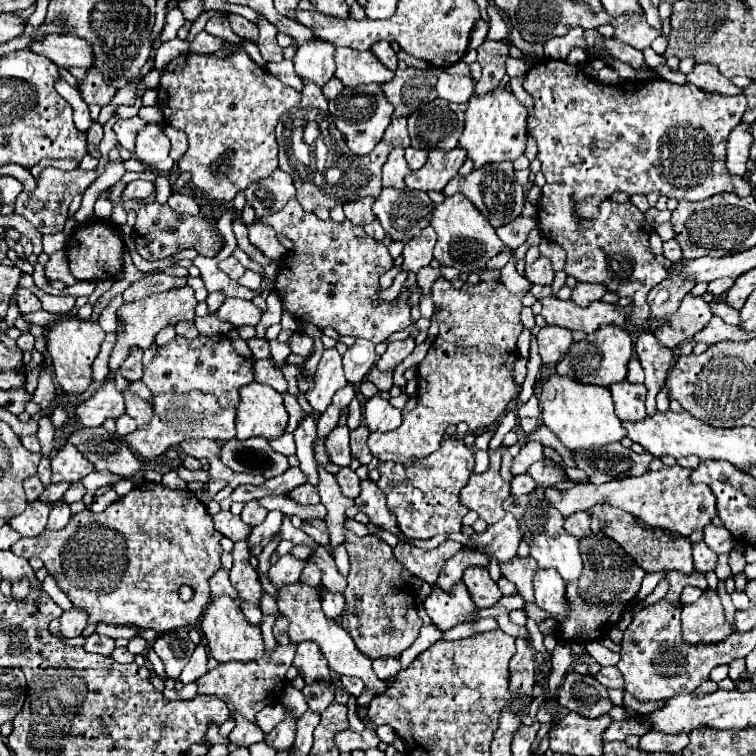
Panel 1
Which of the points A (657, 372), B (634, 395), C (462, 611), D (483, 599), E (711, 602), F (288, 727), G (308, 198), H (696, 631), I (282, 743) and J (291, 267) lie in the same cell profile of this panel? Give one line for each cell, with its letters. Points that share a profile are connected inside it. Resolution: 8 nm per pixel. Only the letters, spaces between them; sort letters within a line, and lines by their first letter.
A
B
C
D
E H
F I
G
J

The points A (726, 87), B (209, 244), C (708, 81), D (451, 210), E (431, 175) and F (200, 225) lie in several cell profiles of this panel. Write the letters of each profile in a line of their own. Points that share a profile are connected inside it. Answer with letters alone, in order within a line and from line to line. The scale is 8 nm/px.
A C
B F
D
E

